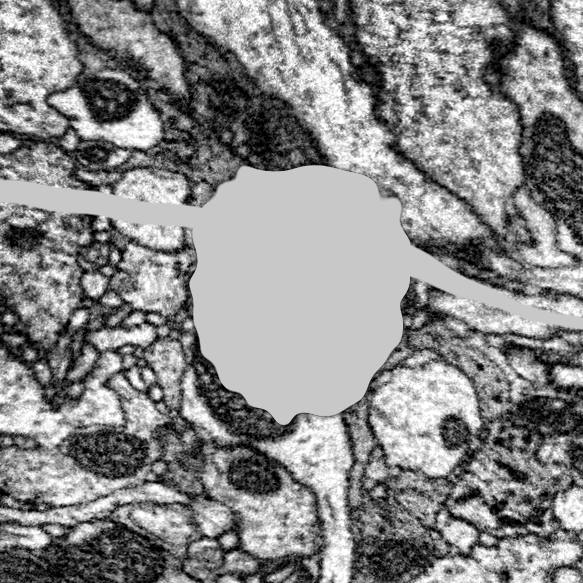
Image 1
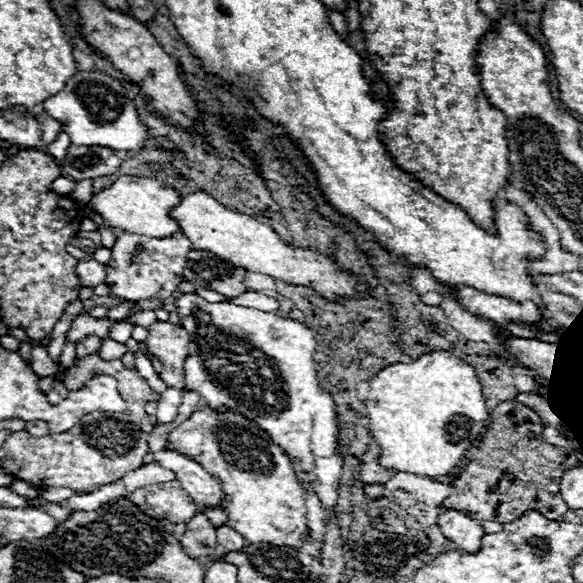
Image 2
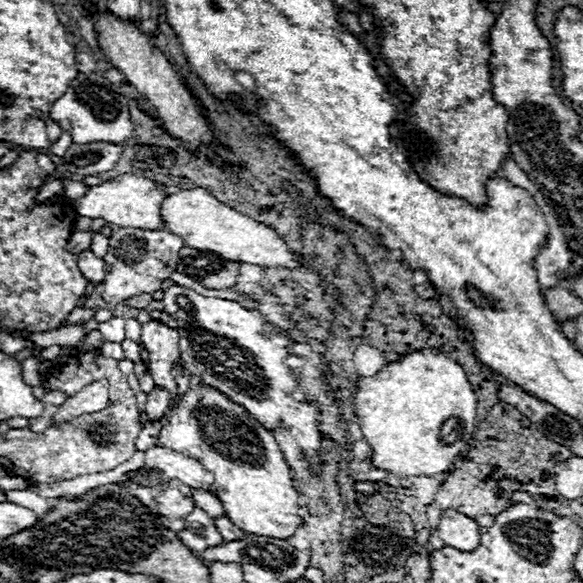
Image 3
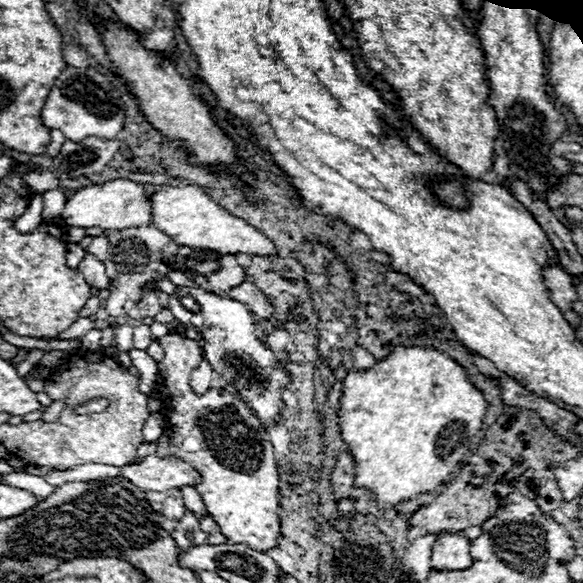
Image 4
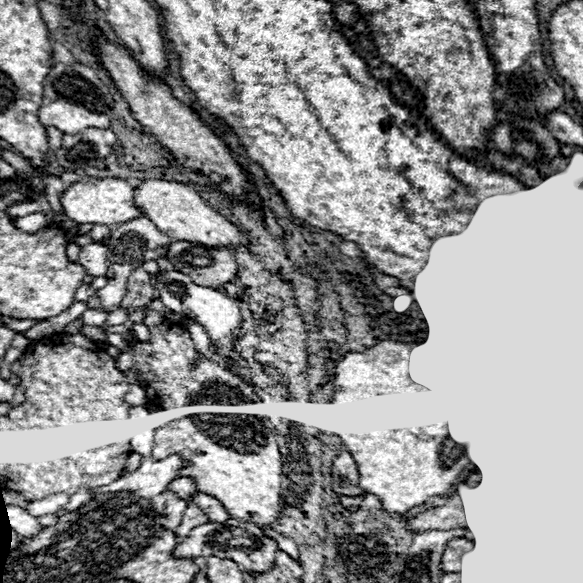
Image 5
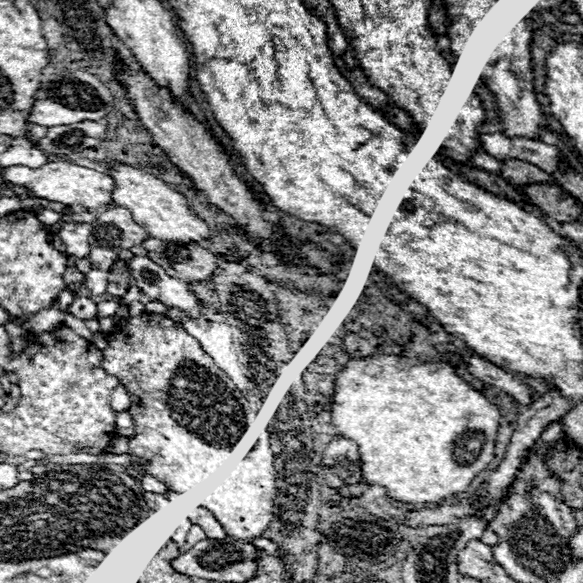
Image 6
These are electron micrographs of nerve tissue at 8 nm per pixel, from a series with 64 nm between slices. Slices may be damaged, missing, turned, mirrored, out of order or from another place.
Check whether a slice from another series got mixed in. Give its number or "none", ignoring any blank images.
none

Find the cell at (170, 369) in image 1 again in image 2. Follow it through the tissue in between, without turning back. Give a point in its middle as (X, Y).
(169, 342)

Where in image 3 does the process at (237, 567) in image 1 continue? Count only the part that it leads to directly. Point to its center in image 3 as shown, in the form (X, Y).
(230, 532)

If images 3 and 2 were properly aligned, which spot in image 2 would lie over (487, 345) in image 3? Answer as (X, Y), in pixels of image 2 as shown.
(494, 345)

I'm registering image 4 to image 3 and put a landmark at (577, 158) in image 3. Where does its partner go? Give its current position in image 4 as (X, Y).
(570, 173)

